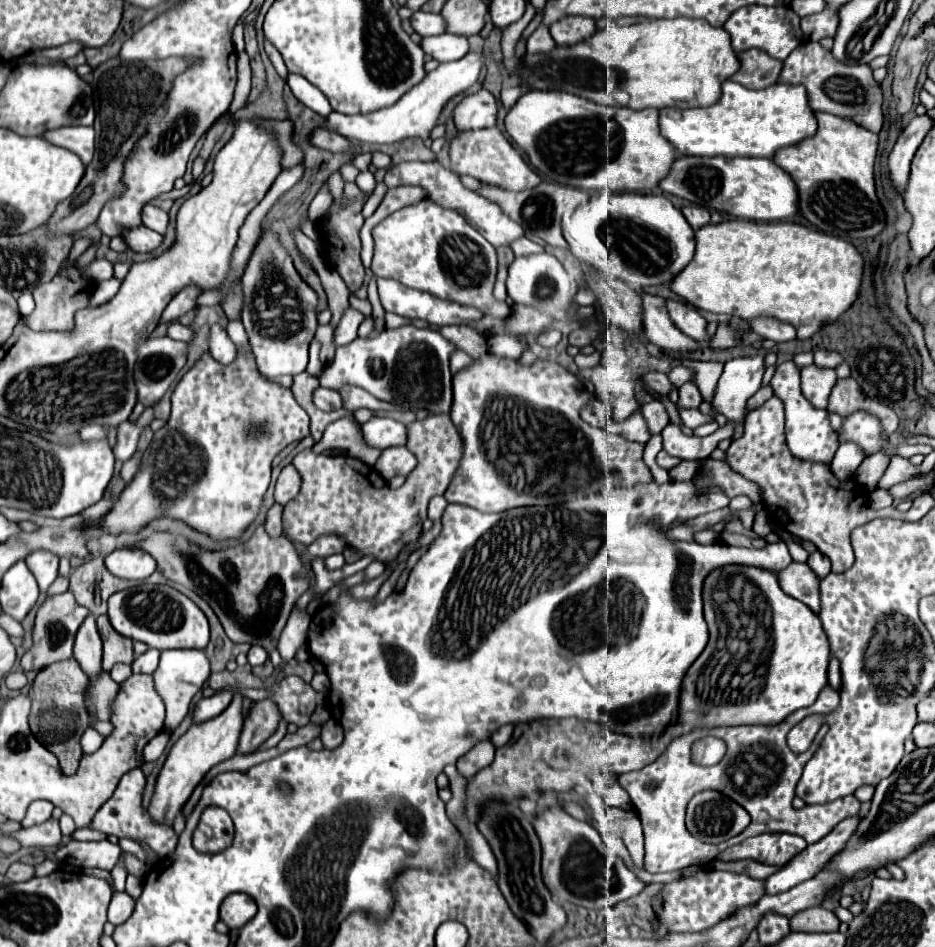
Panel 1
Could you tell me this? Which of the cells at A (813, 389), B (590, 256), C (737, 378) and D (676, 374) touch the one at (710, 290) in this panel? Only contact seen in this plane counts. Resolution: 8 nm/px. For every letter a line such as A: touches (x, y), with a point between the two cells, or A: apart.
A: apart
B: touches (688, 262)
C: apart
D: apart

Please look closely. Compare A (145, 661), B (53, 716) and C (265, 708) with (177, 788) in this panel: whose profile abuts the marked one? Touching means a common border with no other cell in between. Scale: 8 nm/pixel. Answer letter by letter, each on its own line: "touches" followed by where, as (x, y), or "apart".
A: apart
B: apart
C: touches (238, 741)

